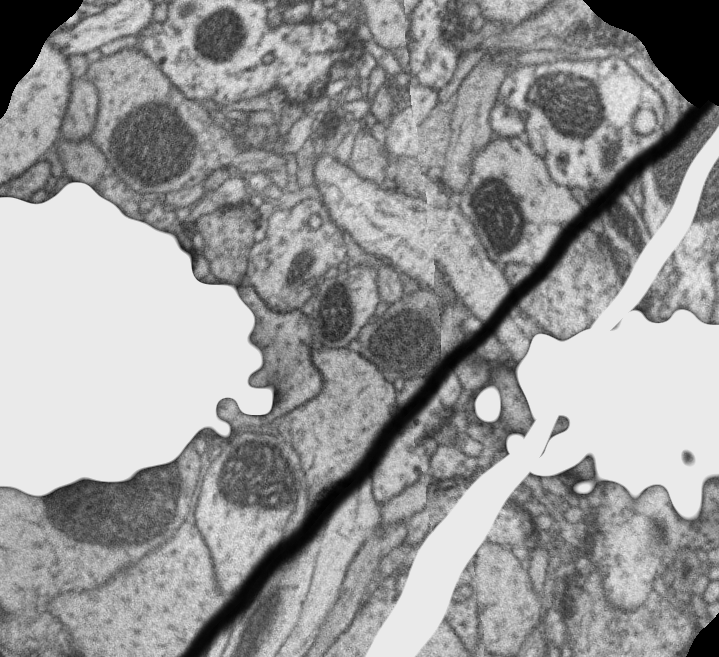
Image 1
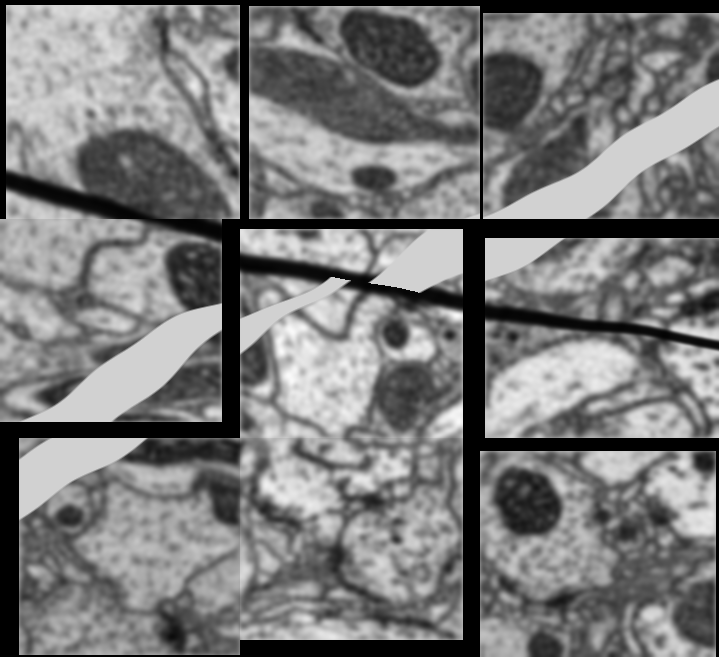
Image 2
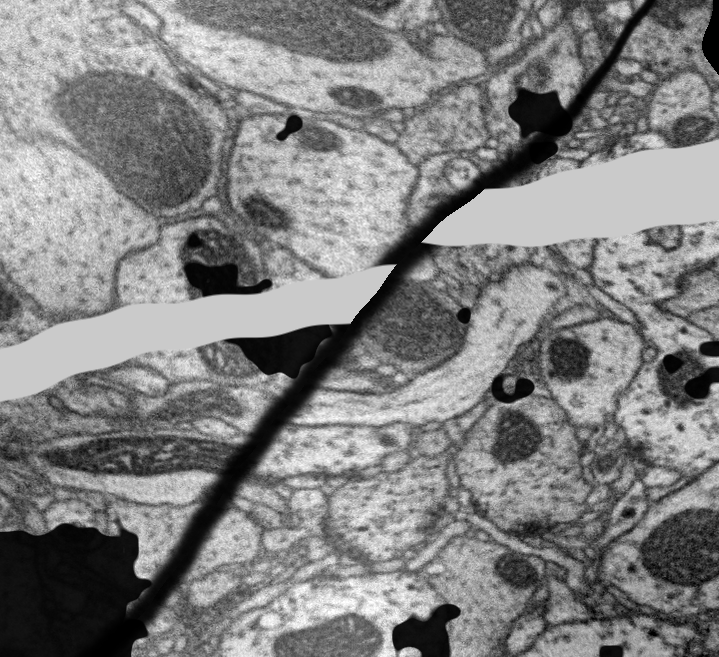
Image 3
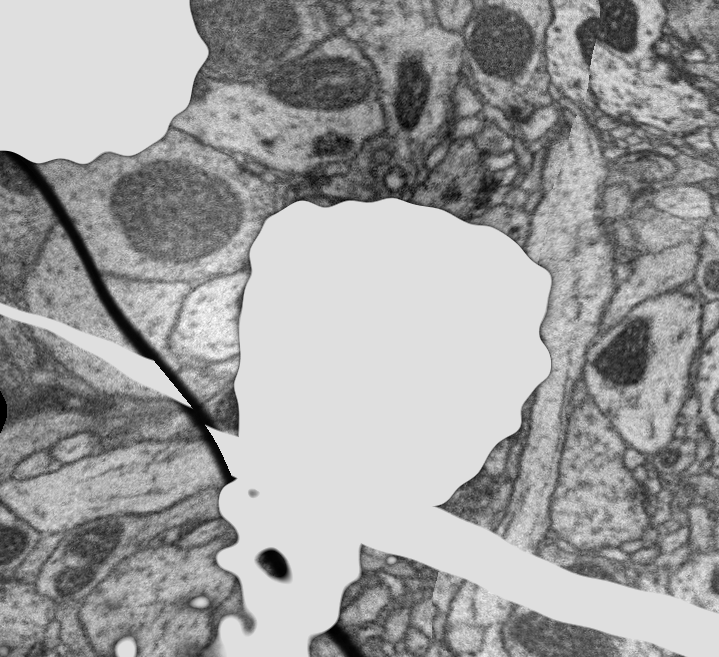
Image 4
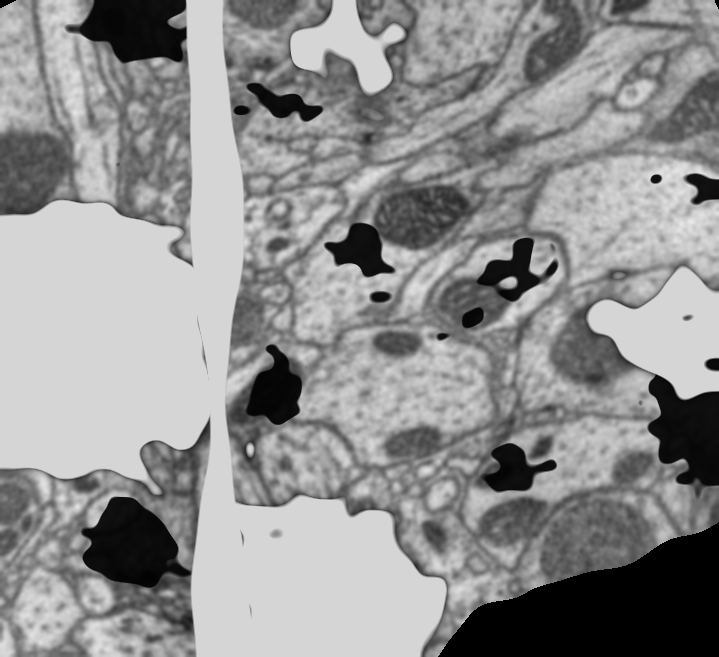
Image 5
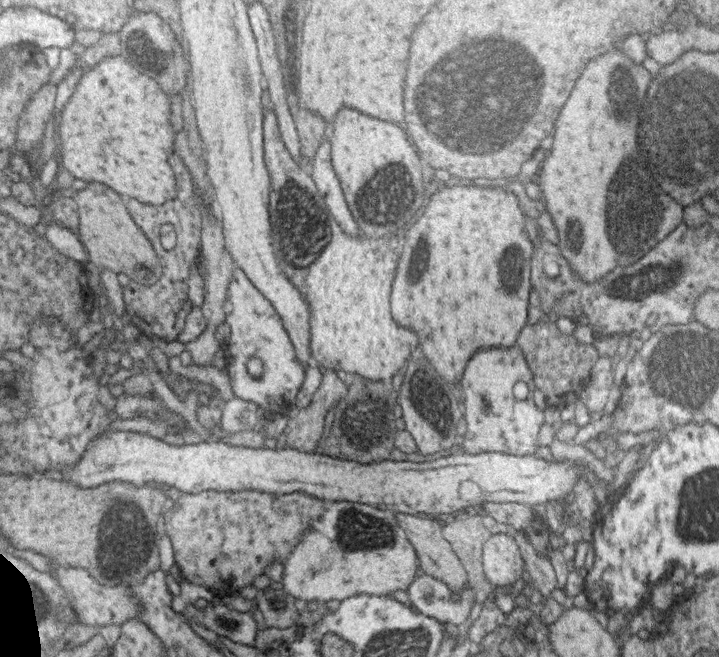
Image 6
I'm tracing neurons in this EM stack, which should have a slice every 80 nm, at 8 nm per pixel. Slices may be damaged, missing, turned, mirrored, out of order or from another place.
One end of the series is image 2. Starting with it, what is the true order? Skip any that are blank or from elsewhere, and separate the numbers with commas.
2, 3, 1, 6, 4, 5

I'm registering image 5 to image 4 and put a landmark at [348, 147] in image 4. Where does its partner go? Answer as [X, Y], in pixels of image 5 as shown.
[471, 484]

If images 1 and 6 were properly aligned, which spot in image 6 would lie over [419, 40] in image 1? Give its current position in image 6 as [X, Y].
[534, 608]

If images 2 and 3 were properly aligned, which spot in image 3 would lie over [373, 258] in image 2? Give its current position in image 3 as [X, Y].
[413, 172]

